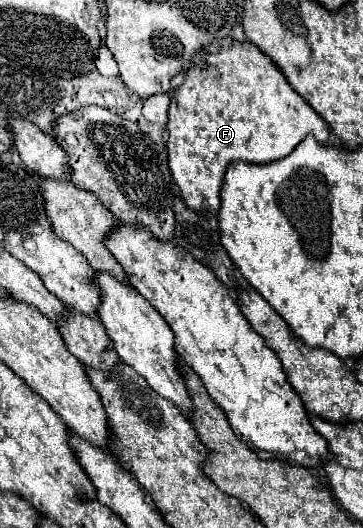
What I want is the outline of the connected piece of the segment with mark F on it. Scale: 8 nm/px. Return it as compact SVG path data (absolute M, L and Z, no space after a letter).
M233 43L229 49L211 53L201 65L187 71L185 83L175 91L169 107L167 121L167 151L173 181L181 189L183 203L197 213L217 215L221 209L221 187L227 167L235 161L247 163L271 163L287 157L307 135L313 135L317 143L327 143L329 125L319 117L301 95L287 83L283 73L263 55L253 43Z

